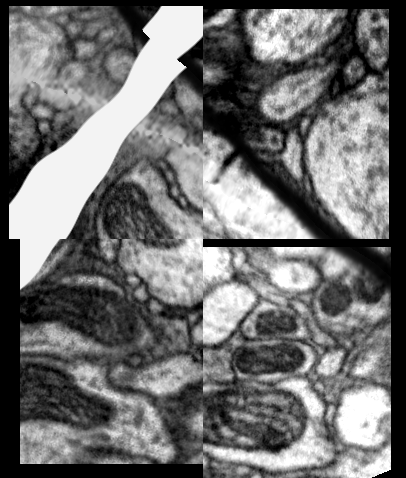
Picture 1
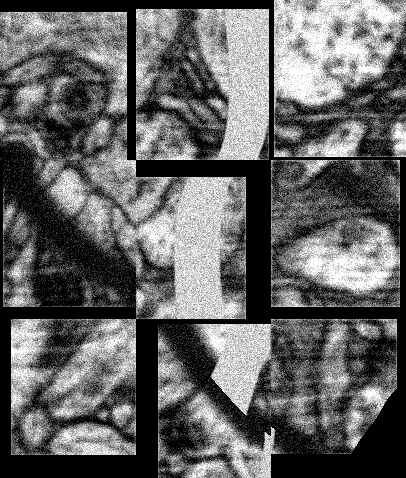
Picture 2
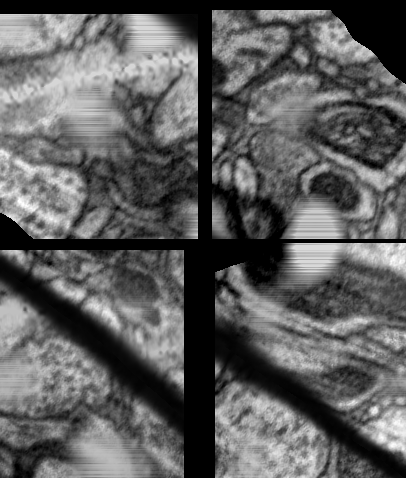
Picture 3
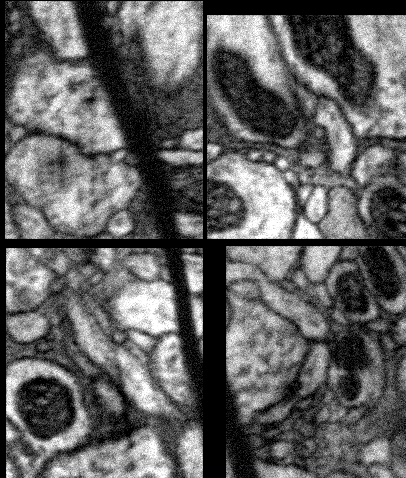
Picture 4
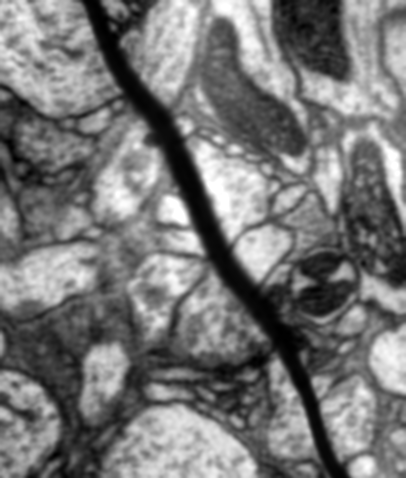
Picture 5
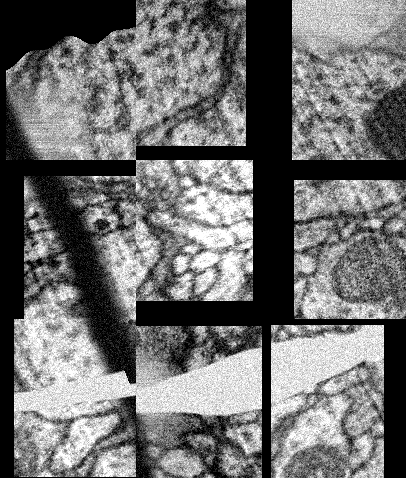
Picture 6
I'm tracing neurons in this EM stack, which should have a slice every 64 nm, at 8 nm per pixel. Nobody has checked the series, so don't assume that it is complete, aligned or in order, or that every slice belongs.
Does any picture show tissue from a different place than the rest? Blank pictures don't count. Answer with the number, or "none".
6

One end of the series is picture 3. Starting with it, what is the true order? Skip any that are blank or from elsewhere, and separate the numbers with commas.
3, 4, 1, 5, 2

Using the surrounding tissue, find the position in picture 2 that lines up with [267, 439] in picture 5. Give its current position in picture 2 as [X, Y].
[176, 30]

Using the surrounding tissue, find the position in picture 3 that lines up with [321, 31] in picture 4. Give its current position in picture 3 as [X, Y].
[329, 290]

